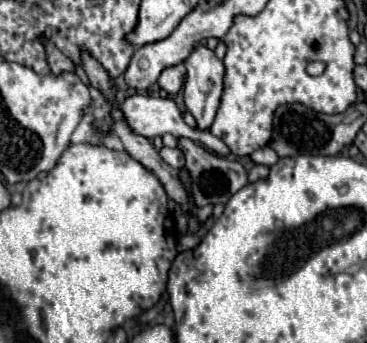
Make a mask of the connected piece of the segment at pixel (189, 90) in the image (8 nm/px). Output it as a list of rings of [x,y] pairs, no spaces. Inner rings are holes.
[[[198,43],[184,59],[186,83],[184,103],[192,111],[198,129],[208,129],[216,117],[220,95],[224,91],[224,65],[206,45]]]

